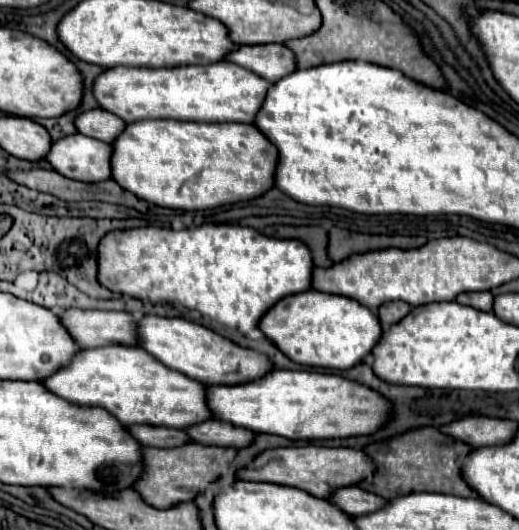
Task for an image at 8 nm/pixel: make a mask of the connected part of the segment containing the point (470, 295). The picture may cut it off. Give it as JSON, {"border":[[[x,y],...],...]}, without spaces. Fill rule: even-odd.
{"border":[[[466,292],[466,294],[460,294],[456,298],[456,302],[478,308],[478,310],[484,310],[484,312],[492,312],[494,296],[490,292]]]}

